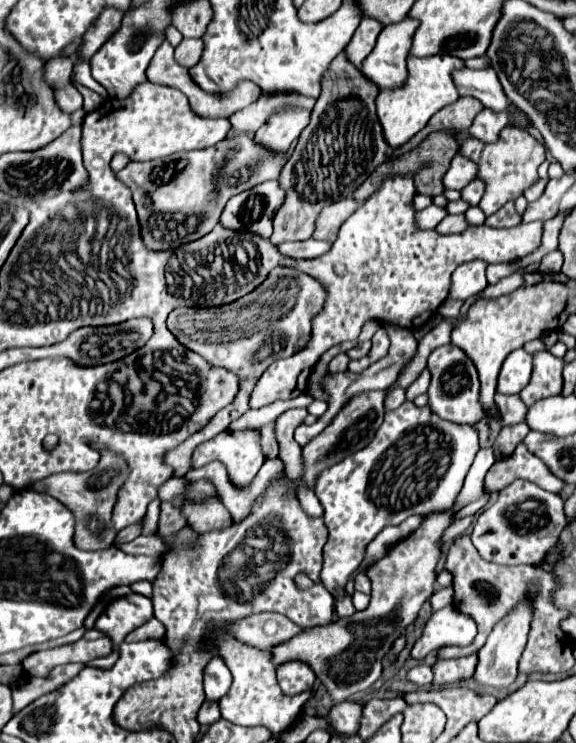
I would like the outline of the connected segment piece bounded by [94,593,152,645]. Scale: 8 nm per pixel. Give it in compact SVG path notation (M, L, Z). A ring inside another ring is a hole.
M130 593L110 601L94 627L100 629L100 633L112 637L116 645L120 645L132 629L140 627L150 617L152 617L152 601L144 595Z

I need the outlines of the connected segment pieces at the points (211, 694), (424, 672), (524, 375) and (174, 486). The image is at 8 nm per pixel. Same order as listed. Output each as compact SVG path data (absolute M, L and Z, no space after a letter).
M212 647L212 659L204 667L206 699L220 701L220 697L224 697L224 693L228 693L230 685L232 685L232 675L228 673L228 667L224 665L224 661L220 661L218 651Z
M420 663L418 667L414 667L414 669L410 669L410 671L408 671L406 679L408 679L410 683L418 685L418 687L426 687L426 685L430 685L430 683L432 683L432 669L430 669L428 665Z
M524 349L512 351L502 365L498 377L498 393L508 393L508 395L520 393L530 381L530 373L532 373L532 355L526 353Z
M172 477L160 487L160 501L174 501L186 495L186 477Z

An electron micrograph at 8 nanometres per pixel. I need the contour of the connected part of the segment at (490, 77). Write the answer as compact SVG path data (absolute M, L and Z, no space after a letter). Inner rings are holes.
M488 67L488 69L456 69L456 73L452 73L454 85L458 89L458 95L470 95L482 101L484 107L490 107L494 111L504 111L508 105L508 99L502 91L502 85L496 77L496 73Z

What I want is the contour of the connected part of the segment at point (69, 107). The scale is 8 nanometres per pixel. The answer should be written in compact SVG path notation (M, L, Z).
M68 85L68 87L64 87L64 89L54 91L54 97L56 97L58 107L60 107L64 113L74 113L76 109L81 109L83 106L83 97L78 93L74 85Z

